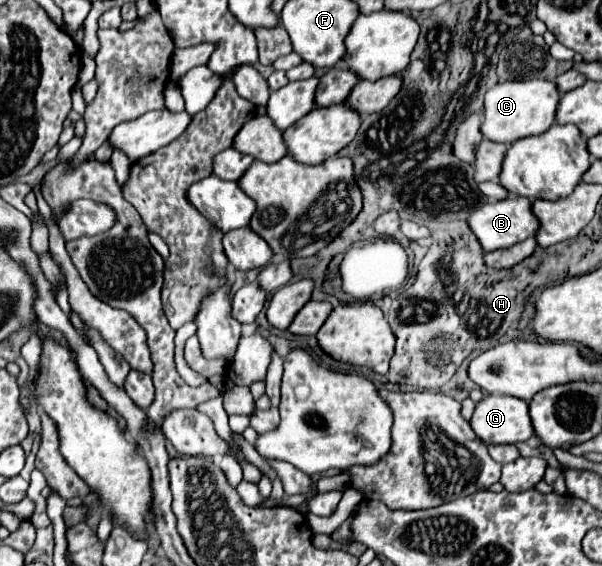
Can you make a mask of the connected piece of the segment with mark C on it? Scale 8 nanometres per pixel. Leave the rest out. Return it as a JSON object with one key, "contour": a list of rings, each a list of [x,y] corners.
{"contour":[[[527,79],[527,81],[509,81],[495,85],[485,95],[485,119],[481,125],[481,133],[485,139],[493,143],[507,143],[507,145],[523,137],[541,135],[555,123],[557,103],[559,103],[559,93],[553,81]]]}

